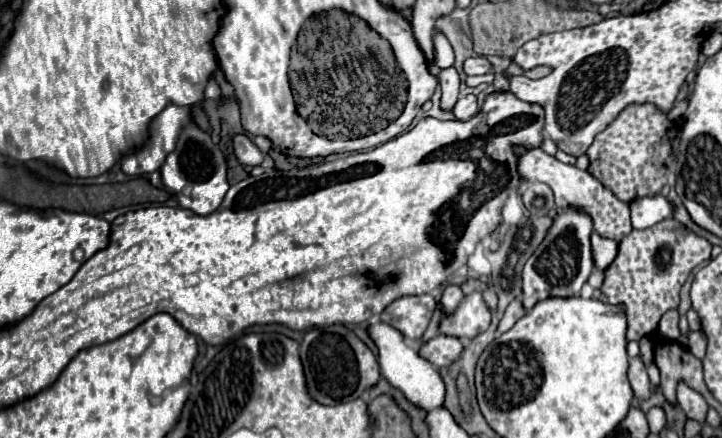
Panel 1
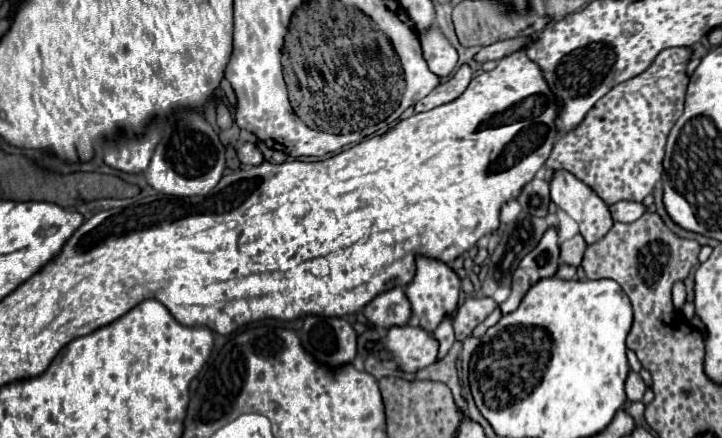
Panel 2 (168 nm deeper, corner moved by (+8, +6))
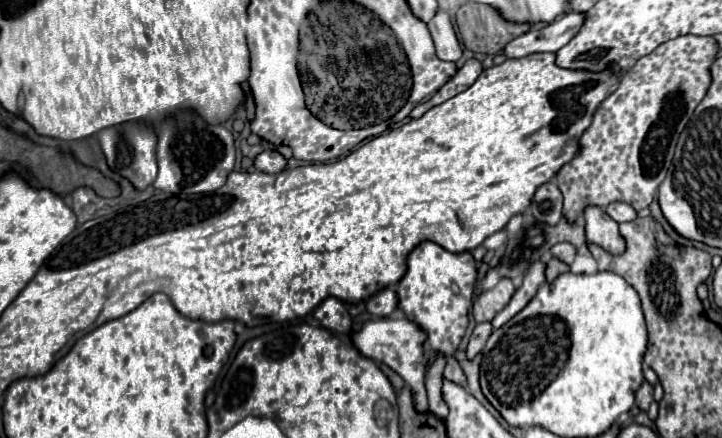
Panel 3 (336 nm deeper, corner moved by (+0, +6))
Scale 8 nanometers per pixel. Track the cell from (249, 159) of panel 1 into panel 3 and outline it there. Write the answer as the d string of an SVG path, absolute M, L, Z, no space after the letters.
M265 149L261 155L255 157L255 167L263 173L279 173L279 171L285 171L287 169L287 159L279 153L279 151L271 151L271 149Z

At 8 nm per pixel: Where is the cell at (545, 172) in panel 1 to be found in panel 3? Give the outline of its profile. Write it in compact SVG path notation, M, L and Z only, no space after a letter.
M587 207L585 221L585 233L589 243L603 247L611 255L621 255L625 251L623 237L619 235L619 225L601 207Z

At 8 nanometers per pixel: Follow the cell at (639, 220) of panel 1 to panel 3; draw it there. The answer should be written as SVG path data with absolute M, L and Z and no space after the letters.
M611 203L611 205L605 207L605 213L607 213L611 219L615 219L617 223L633 221L633 219L637 217L635 211L633 211L633 207L627 205L627 203Z

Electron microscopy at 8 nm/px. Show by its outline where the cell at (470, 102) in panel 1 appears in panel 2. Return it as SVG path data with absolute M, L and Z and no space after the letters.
M463 65L449 81L443 81L439 83L427 97L423 97L417 105L415 105L415 111L429 111L429 109L435 109L443 103L451 103L455 101L469 85L473 73L469 69L469 65Z

